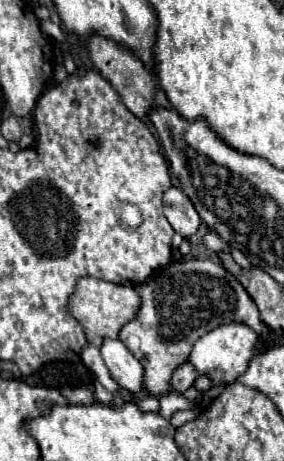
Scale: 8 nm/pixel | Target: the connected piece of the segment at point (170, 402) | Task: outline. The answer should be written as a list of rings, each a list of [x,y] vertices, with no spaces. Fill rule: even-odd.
[[[171,391],[171,393],[167,393],[167,395],[161,395],[161,397],[159,397],[159,403],[161,403],[159,415],[165,417],[165,419],[171,419],[173,413],[177,413],[177,411],[181,411],[181,409],[195,407],[199,401],[187,401],[183,395]]]

